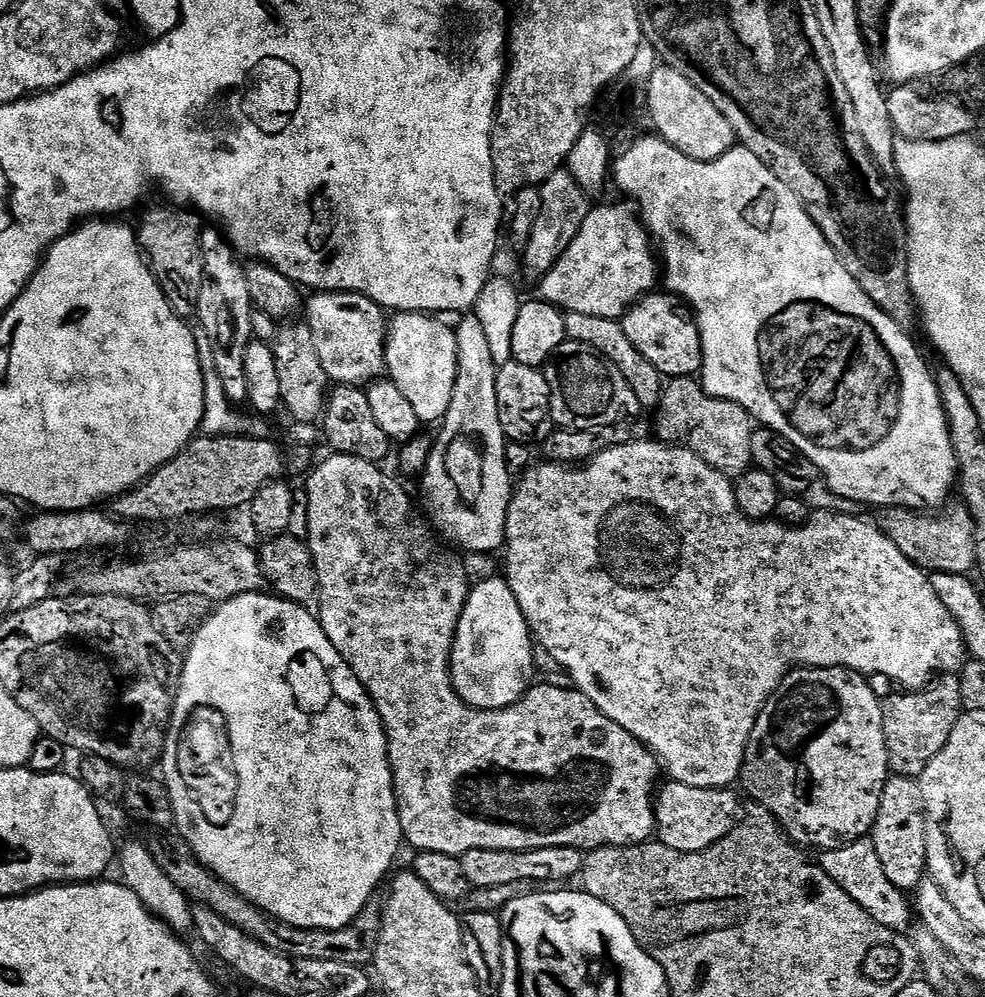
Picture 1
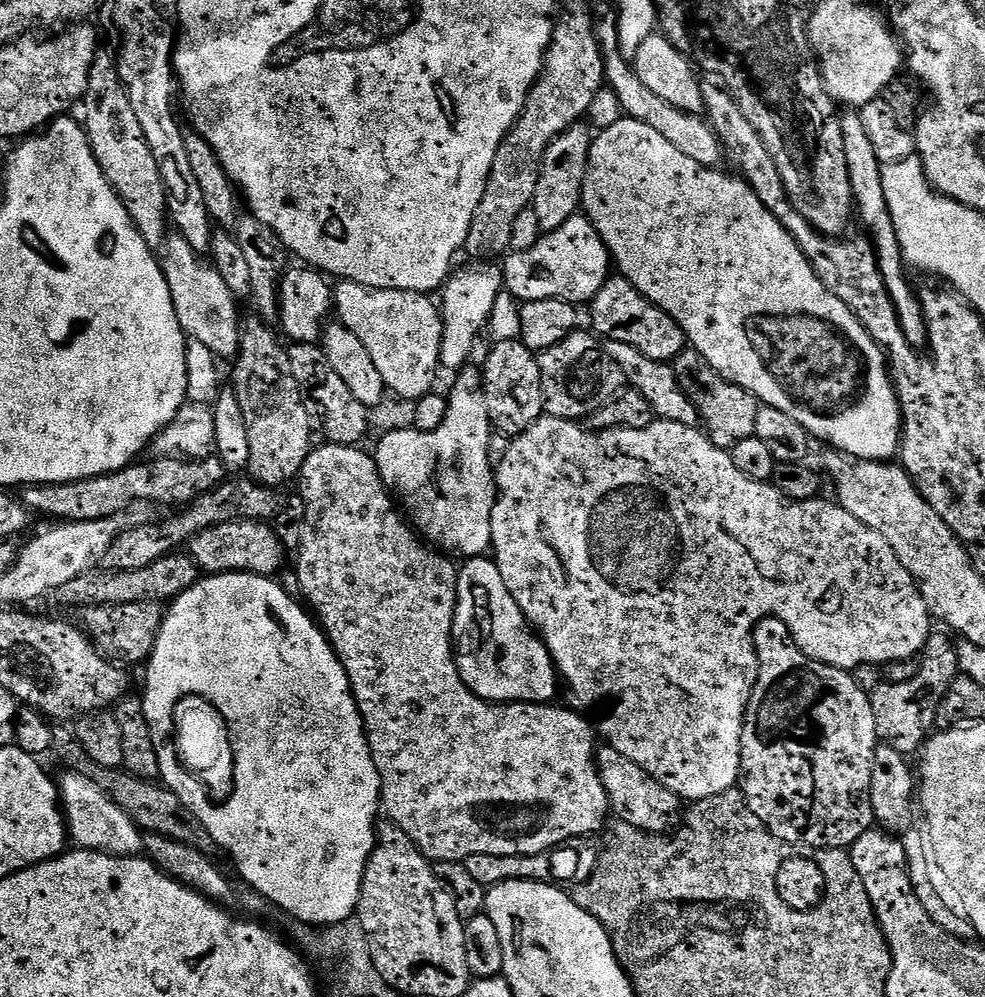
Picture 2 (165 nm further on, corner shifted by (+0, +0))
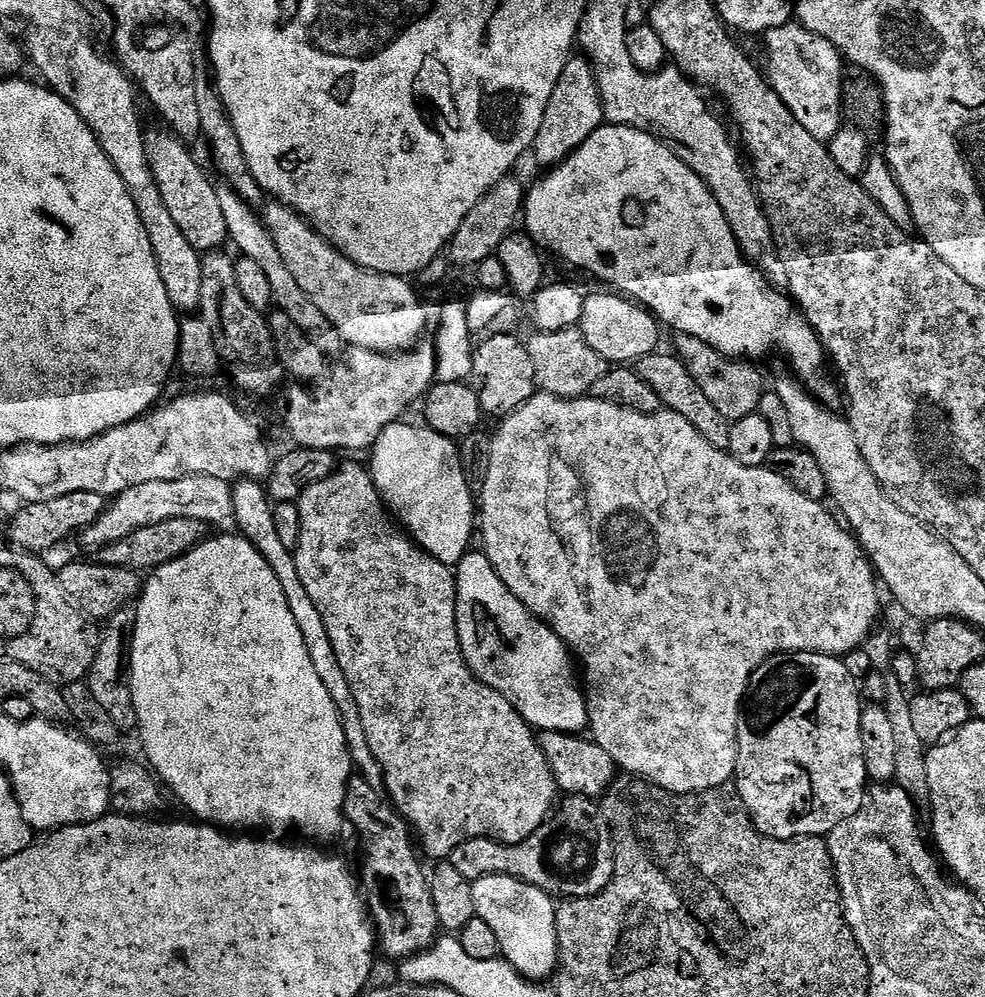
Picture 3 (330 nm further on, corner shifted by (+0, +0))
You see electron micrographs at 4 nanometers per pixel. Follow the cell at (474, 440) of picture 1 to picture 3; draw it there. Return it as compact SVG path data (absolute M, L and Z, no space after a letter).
M404 422L388 424L370 449L372 483L380 498L407 535L425 552L448 567L455 567L471 547L470 540L476 526L476 498L472 485L465 476L460 462L457 441L450 437L433 435L432 440L408 440L408 428Z

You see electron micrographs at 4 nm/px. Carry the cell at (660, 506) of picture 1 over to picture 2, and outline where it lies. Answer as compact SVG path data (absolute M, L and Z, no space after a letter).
M545 414L540 419L535 420L521 436L515 437L509 444L512 445L505 450L504 457L500 460L500 465L498 462L494 468L495 504L492 512L490 552L498 566L498 574L502 574L502 582L506 582L506 590L510 590L514 602L518 602L518 606L522 610L524 617L528 619L529 625L535 629L540 639L543 640L544 645L548 647L548 652L552 656L552 662L556 666L557 673L562 677L563 683L565 680L572 687L573 694L586 707L596 708L597 714L600 715L598 732L603 739L604 736L608 739L605 740L607 747L618 750L618 754L630 758L630 762L638 762L638 766L642 766L642 770L646 770L646 774L650 774L658 782L662 782L662 786L666 786L666 790L674 790L674 794L680 797L681 801L695 802L705 800L714 794L722 794L726 790L737 787L740 778L740 751L742 750L744 715L752 697L752 688L756 685L758 658L756 657L756 647L752 641L752 632L755 630L756 623L759 620L765 620L767 616L777 616L779 620L786 622L790 634L796 640L796 645L810 659L845 670L855 670L863 664L887 666L887 664L894 663L895 660L908 660L911 656L914 656L914 658L919 657L924 647L927 646L928 637L934 632L934 627L932 627L932 624L934 625L934 617L929 612L926 602L922 598L920 588L916 585L916 580L906 570L906 566L902 566L902 562L894 554L890 542L886 542L886 538L880 531L858 522L858 518L854 518L854 514L850 514L847 510L840 507L839 503L833 502L831 499L829 499L830 501L824 500L825 498L788 500L770 482L746 478L746 474L742 474L742 470L738 470L738 466L734 466L731 451L722 449L714 441L709 440L699 427L691 428L690 426L682 426L682 422L670 422L669 420L657 418L653 420L650 426L646 426L642 430L611 428L610 430L594 432L583 423L554 418Z

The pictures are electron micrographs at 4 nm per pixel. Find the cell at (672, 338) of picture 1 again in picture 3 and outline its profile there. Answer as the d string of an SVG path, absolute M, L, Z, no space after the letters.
M612 290L585 295L582 318L578 325L580 332L590 342L590 350L608 361L612 366L628 366L646 358L661 347L661 325L647 308L633 302L623 294Z

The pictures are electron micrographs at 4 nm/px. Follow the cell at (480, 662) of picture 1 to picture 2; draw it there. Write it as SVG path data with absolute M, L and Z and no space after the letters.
M468 558L456 577L452 639L456 668L475 696L497 704L547 704L555 701L558 673L548 647L530 627L518 602L506 590L492 558Z

